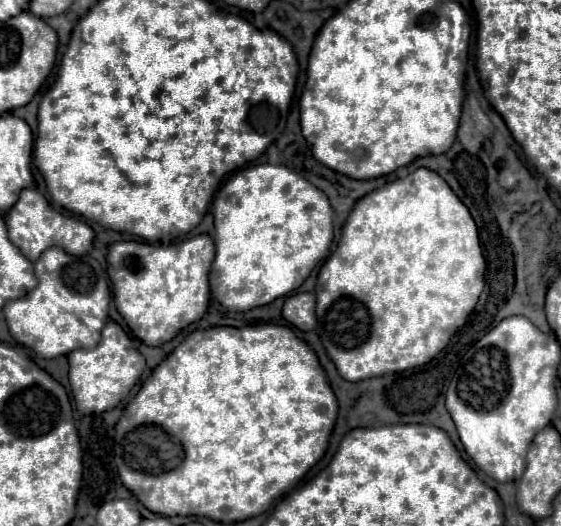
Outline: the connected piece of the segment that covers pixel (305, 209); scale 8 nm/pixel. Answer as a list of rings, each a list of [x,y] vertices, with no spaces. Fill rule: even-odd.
[[[264,163],[264,165],[244,167],[244,169],[236,171],[236,173],[232,173],[230,179],[216,193],[212,214],[216,229],[213,232],[215,257],[212,269],[210,269],[210,289],[212,289],[212,295],[216,297],[216,301],[220,305],[224,305],[226,309],[230,309],[230,311],[248,311],[248,309],[254,309],[254,307],[262,307],[262,305],[272,303],[278,297],[284,297],[284,295],[296,291],[308,279],[312,269],[316,265],[320,265],[330,253],[330,245],[332,245],[332,207],[330,207],[326,195],[320,189],[316,189],[310,181],[300,177],[296,171],[292,171],[292,169],[284,167],[284,165],[268,165],[268,163]]]

